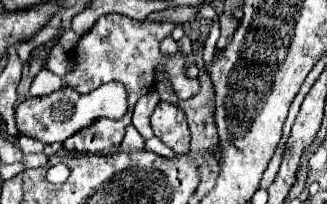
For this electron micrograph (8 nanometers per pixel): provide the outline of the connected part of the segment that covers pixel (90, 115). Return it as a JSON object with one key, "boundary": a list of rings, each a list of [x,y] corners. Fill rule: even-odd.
{"boundary":[[[62,87],[46,97],[32,97],[16,107],[16,127],[20,135],[38,139],[42,143],[62,143],[76,131],[100,117],[100,87],[88,95],[78,95],[70,87]]]}

